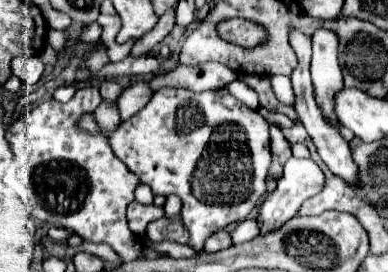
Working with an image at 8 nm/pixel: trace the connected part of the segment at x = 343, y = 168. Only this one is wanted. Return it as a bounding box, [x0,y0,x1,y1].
[291,30,359,186]

